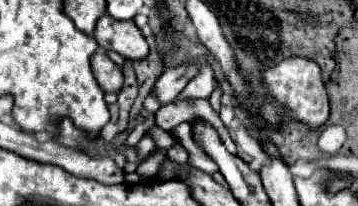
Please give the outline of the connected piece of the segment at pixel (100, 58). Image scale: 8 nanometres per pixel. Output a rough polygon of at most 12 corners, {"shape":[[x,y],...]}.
{"shape":[[104,51],[90,63],[104,93],[118,93],[124,83],[122,69]]}

